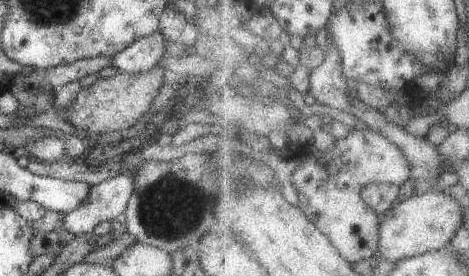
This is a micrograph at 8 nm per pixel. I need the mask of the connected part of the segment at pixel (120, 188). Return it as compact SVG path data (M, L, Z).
M133 175L116 176L105 182L90 186L87 200L68 212L58 228L75 236L90 234L103 221L122 219L123 209L128 204L135 188Z

